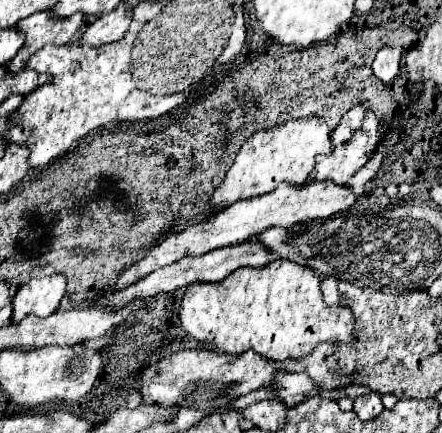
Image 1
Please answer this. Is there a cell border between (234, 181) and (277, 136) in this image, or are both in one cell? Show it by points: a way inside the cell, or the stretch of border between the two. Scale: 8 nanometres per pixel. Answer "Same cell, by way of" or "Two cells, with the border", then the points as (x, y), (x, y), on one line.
Same cell, by way of (238, 172), (270, 145)

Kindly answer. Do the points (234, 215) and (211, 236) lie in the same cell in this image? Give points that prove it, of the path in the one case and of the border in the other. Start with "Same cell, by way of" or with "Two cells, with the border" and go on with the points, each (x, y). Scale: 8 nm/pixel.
Same cell, by way of (228, 232)

